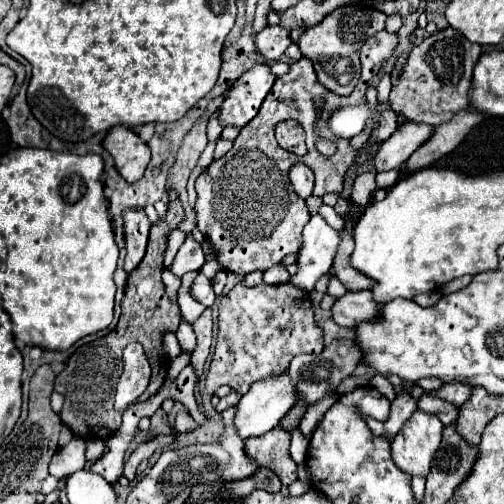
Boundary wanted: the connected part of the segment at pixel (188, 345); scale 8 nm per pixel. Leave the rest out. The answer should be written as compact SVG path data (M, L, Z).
M180 321L178 329L176 329L176 337L180 341L180 347L182 351L194 351L194 345L196 345L196 337L194 337L194 331L192 331L192 325L188 321Z

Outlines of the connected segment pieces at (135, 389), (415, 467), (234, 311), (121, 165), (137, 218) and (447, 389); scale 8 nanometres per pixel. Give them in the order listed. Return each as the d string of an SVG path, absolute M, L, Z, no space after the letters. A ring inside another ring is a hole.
M130 343L124 349L124 371L116 389L116 411L126 411L146 391L150 381L150 363L140 343Z
M416 411L392 439L392 461L410 477L426 477L440 447L444 425L436 415Z
M238 283L220 301L216 349L204 379L206 393L214 395L218 387L228 385L244 395L256 379L268 379L268 375L280 375L280 371L286 371L296 355L316 355L322 349L322 329L314 321L308 293L290 283L258 287L244 287Z
M128 127L110 129L104 149L114 157L118 173L128 183L138 181L150 163L150 147Z
M130 209L124 213L124 239L126 239L126 261L124 269L130 273L144 257L148 243L150 221L144 209Z
M448 383L448 385L442 385L440 389L432 391L432 393L440 395L440 399L444 399L448 403L454 403L456 407L460 407L470 397L470 391L472 391L472 387L468 387L464 383Z

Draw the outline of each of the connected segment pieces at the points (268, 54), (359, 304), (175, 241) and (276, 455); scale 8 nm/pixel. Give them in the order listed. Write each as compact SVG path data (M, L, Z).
M278 25L266 27L256 35L256 51L264 55L266 61L278 61L290 43L290 33Z
M348 291L342 297L336 299L336 303L332 305L332 319L342 325L342 327L356 327L356 323L360 321L368 321L372 317L376 317L380 313L380 305L376 305L376 301L372 299L370 291Z
M174 229L170 232L168 241L167 241L167 247L165 254L164 254L164 268L168 268L172 261L174 260L174 257L179 249L179 247L183 244L186 237L185 232L181 232L180 229Z
M274 427L260 437L246 439L244 449L252 459L258 461L260 467L272 469L280 477L282 485L290 485L292 481L296 481L296 465L288 451L290 433L282 431L280 427Z

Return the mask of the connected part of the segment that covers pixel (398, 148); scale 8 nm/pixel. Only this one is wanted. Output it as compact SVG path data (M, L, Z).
M402 123L390 139L386 139L374 155L376 171L398 169L408 157L430 137L432 127L426 123Z

